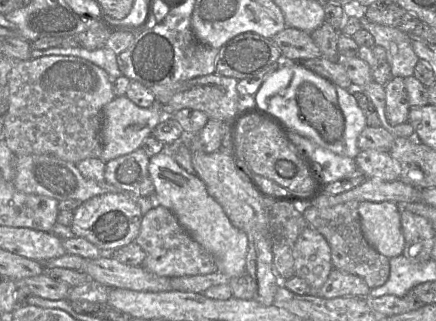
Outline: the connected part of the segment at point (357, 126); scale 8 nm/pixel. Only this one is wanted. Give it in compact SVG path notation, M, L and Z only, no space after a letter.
M338 85L335 87L340 109L344 115L345 142L348 142L348 149L351 149L350 158L356 158L359 153L357 144L358 137L367 126L366 117L359 107L352 90L344 89Z

